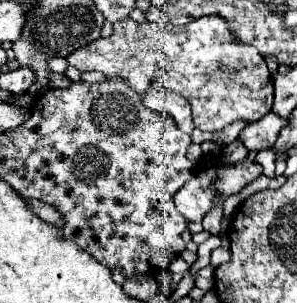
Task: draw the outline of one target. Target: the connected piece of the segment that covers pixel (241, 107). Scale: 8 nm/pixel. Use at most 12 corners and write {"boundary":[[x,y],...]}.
{"boundary":[[214,16],[116,22],[70,54],[134,92],[174,90],[218,132],[272,110],[256,48]]}

